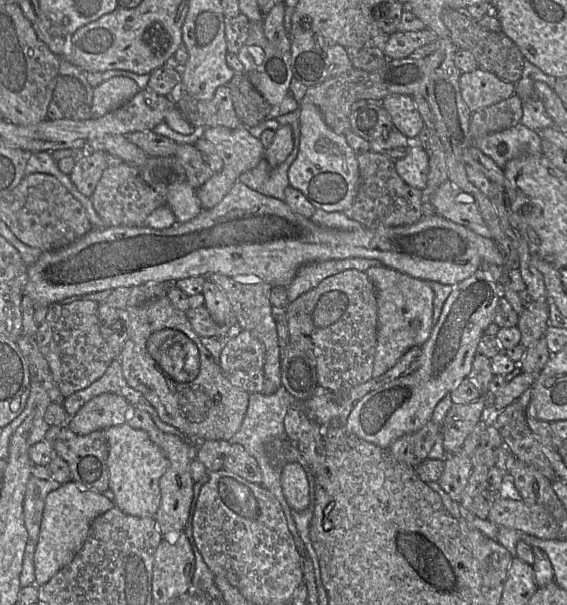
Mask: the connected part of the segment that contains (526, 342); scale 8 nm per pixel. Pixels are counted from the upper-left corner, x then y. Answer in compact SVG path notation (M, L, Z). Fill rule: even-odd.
M531 301L518 320L521 333L520 344L526 348L544 336L549 326L550 301Z

